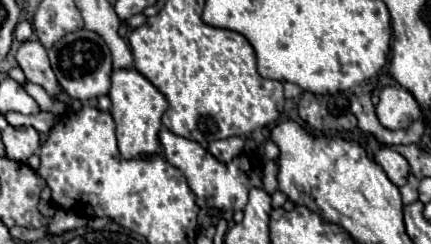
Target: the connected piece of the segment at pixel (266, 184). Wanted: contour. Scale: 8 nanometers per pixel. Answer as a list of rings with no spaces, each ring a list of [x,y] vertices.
[[[265,160],[263,162],[263,188],[269,194],[273,194],[277,190],[277,172],[279,172],[277,160]]]

